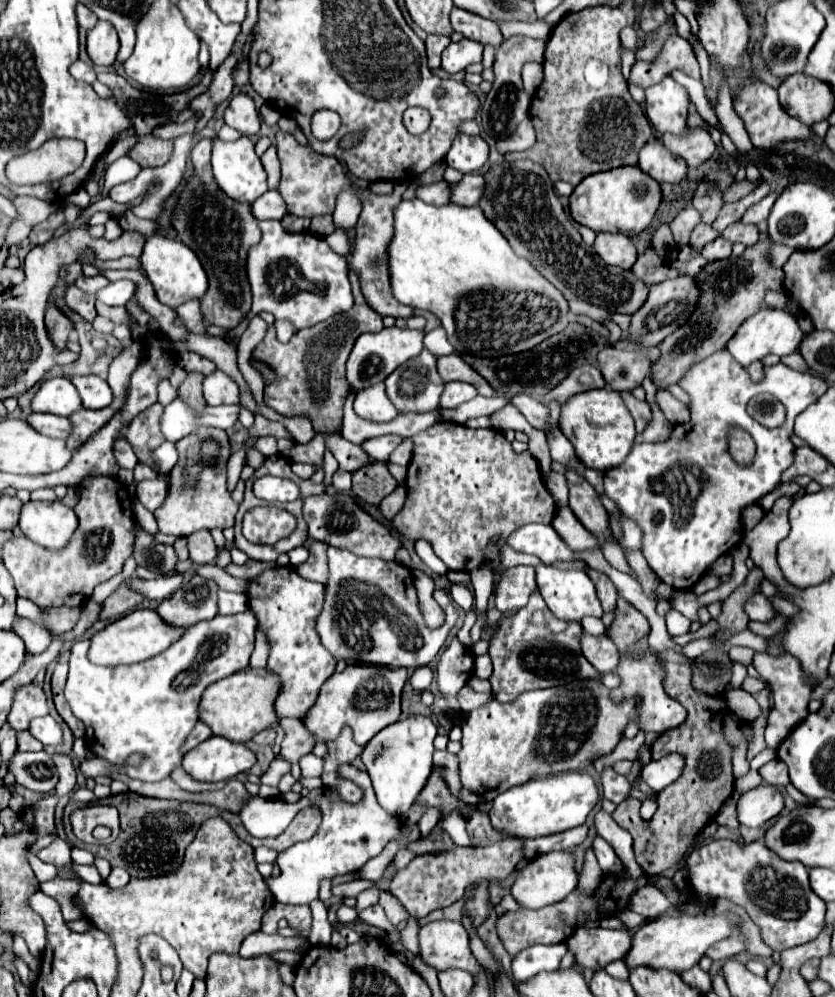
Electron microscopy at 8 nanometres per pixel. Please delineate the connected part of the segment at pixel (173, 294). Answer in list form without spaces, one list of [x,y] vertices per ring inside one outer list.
[[[162,235],[148,237],[142,257],[140,257],[140,265],[146,271],[146,277],[150,279],[152,287],[156,291],[156,297],[172,309],[176,309],[178,305],[182,305],[188,299],[202,297],[208,289],[208,279],[206,279],[206,273],[198,261],[198,257],[192,253],[192,249],[188,249],[178,239],[162,237]]]

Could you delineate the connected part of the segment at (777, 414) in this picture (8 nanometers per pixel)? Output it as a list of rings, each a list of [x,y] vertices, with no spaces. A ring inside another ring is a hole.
[[[756,395],[748,403],[748,415],[764,427],[778,427],[780,423],[784,423],[786,413],[784,413],[784,405],[780,401],[774,399],[774,403],[772,403],[772,399],[764,399],[764,395]]]

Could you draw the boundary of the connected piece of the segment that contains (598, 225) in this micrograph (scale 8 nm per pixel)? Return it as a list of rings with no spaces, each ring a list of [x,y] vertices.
[[[618,167],[588,175],[570,195],[570,215],[592,231],[610,233],[640,233],[644,231],[660,205],[660,185],[638,167]]]

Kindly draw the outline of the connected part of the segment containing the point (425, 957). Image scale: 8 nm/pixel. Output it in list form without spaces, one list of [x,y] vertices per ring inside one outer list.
[[[432,921],[420,927],[418,933],[420,959],[424,965],[446,971],[446,969],[464,969],[476,975],[480,963],[470,951],[470,937],[462,923],[458,921]]]

